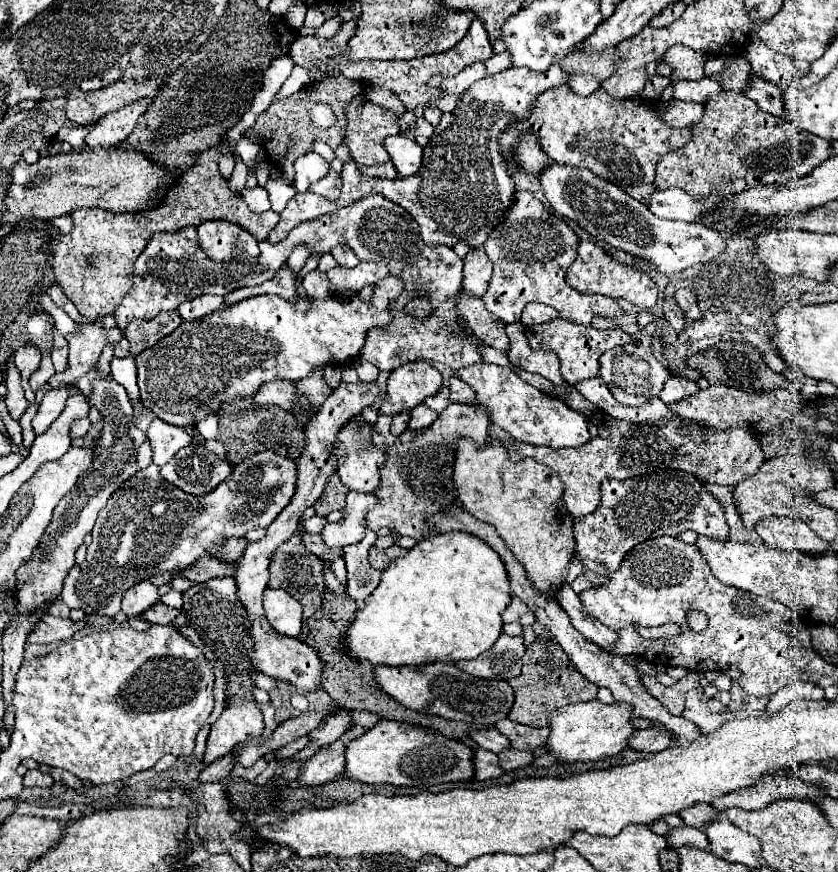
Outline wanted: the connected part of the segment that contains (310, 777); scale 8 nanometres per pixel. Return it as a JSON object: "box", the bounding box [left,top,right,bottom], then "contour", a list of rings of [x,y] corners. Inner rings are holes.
{"box":[297,725,365,785],"contour":[[[353,725],[349,731],[345,731],[337,741],[321,747],[319,753],[309,757],[303,763],[303,771],[297,777],[301,785],[321,785],[327,781],[333,781],[335,777],[343,775],[345,769],[345,747],[349,741],[361,737],[365,733],[363,727]]]}

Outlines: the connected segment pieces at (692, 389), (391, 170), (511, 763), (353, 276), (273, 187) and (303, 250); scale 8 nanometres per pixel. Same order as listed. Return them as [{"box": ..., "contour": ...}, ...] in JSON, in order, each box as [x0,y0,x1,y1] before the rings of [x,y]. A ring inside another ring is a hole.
[{"box":[659,377,699,405],"contour":[[[671,377],[671,379],[665,383],[663,391],[659,393],[659,399],[661,399],[663,403],[671,405],[671,403],[677,403],[677,401],[681,401],[681,399],[685,399],[685,397],[697,393],[697,391],[699,391],[699,385],[697,385],[695,381],[685,379],[685,377]]]},{"box":[361,161,399,179],"contour":[[[391,161],[381,163],[381,165],[371,165],[371,167],[361,167],[361,173],[367,177],[377,177],[377,179],[395,179],[399,177],[395,165]]]},{"box":[497,749,533,771],"contour":[[[503,749],[501,753],[497,753],[501,769],[503,771],[513,771],[519,767],[527,767],[533,761],[533,753],[531,751],[517,751],[517,749]]]},{"box":[327,263,389,291],"contour":[[[359,263],[353,269],[335,267],[335,269],[327,271],[327,277],[335,291],[339,291],[339,289],[361,291],[363,287],[375,285],[377,281],[381,281],[387,275],[389,275],[389,271],[387,271],[387,265],[383,265],[383,263]]]},{"box":[265,177,297,211],"contour":[[[269,177],[265,189],[267,189],[267,193],[269,193],[269,200],[271,205],[273,205],[273,207],[271,207],[273,211],[277,211],[277,205],[283,207],[283,205],[285,205],[289,199],[293,199],[295,193],[297,193],[291,185],[287,185],[287,183],[283,183],[283,181],[277,181],[277,177]]]},{"box":[287,245,311,271],"contour":[[[297,245],[295,249],[293,249],[293,253],[289,255],[289,259],[287,259],[287,265],[293,269],[293,271],[301,271],[303,269],[303,265],[305,265],[305,261],[309,259],[309,255],[311,255],[311,251],[309,251],[309,247],[307,245]]]}]

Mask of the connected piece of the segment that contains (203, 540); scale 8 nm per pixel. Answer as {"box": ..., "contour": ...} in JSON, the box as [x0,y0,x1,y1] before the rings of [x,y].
{"box":[61,453,295,617],"contour":[[[257,453],[255,461],[245,461],[233,467],[233,473],[219,483],[213,491],[205,495],[191,495],[165,481],[159,467],[151,463],[149,467],[137,471],[127,479],[107,501],[105,509],[99,513],[97,523],[91,531],[93,543],[87,547],[87,559],[83,565],[74,565],[67,575],[61,591],[61,601],[69,609],[82,609],[85,602],[81,597],[89,597],[91,615],[113,617],[121,611],[121,597],[133,585],[151,579],[153,575],[173,573],[181,575],[187,567],[195,565],[201,557],[209,553],[215,543],[227,543],[229,537],[243,537],[247,529],[269,527],[279,511],[291,501],[295,491],[295,463],[287,457],[277,457],[275,453]]]}

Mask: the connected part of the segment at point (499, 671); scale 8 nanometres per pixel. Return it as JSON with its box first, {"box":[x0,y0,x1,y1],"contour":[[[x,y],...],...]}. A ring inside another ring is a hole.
{"box":[455,633,523,679],"contour":[[[501,633],[489,651],[469,661],[457,661],[455,665],[481,679],[511,679],[521,673],[523,653],[523,637],[509,637]]]}

